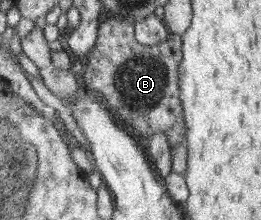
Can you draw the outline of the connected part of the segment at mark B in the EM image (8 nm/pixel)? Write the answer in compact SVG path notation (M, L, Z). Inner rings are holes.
M109 17L100 26L95 47L87 54L86 69L83 71L84 82L87 91L94 92L103 98L117 120L125 123L130 132L135 131L133 133L135 138L150 139L156 133L165 133L174 148L187 137L185 107L181 104L180 99L181 61L183 61L183 51L181 51L181 36L179 34L171 33L167 40L148 46L136 40L134 24L129 25Z

